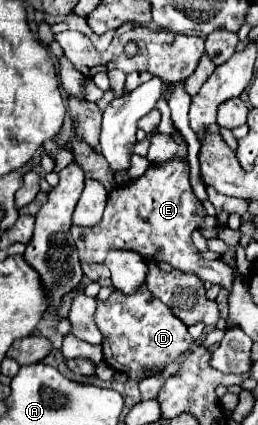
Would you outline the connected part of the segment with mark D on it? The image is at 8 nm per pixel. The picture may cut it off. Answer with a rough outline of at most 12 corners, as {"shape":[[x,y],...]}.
{"shape":[[144,285],[98,301],[104,361],[132,381],[196,343]]}

